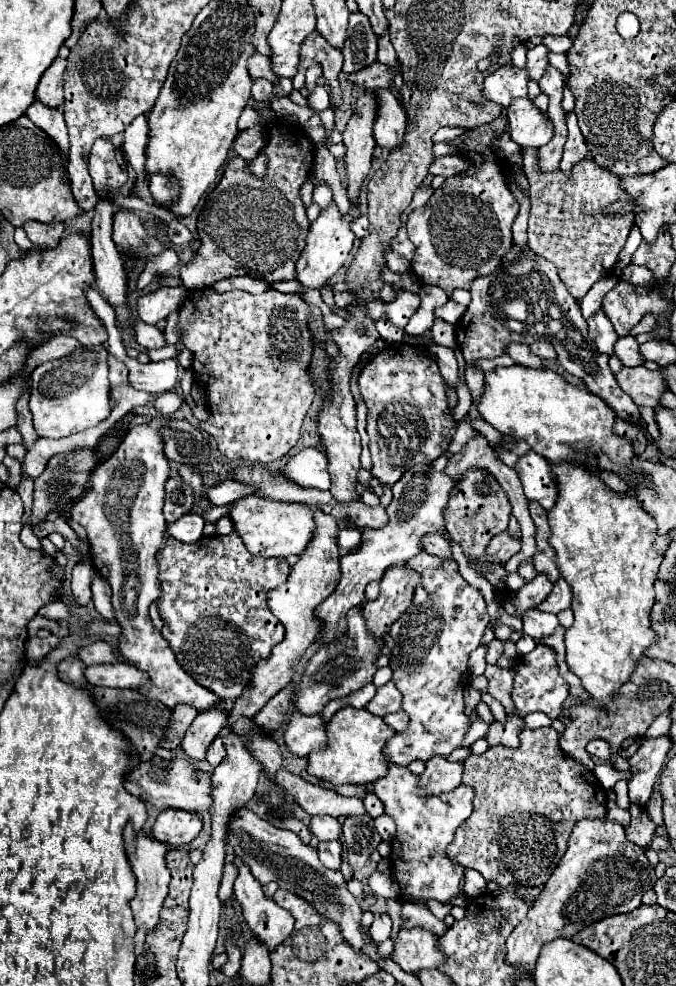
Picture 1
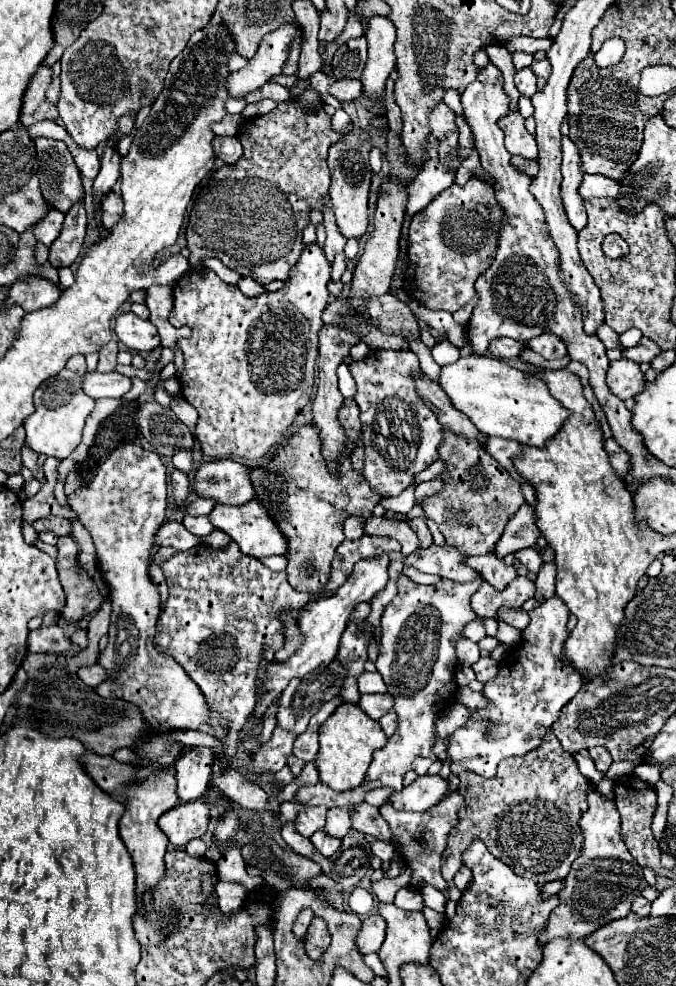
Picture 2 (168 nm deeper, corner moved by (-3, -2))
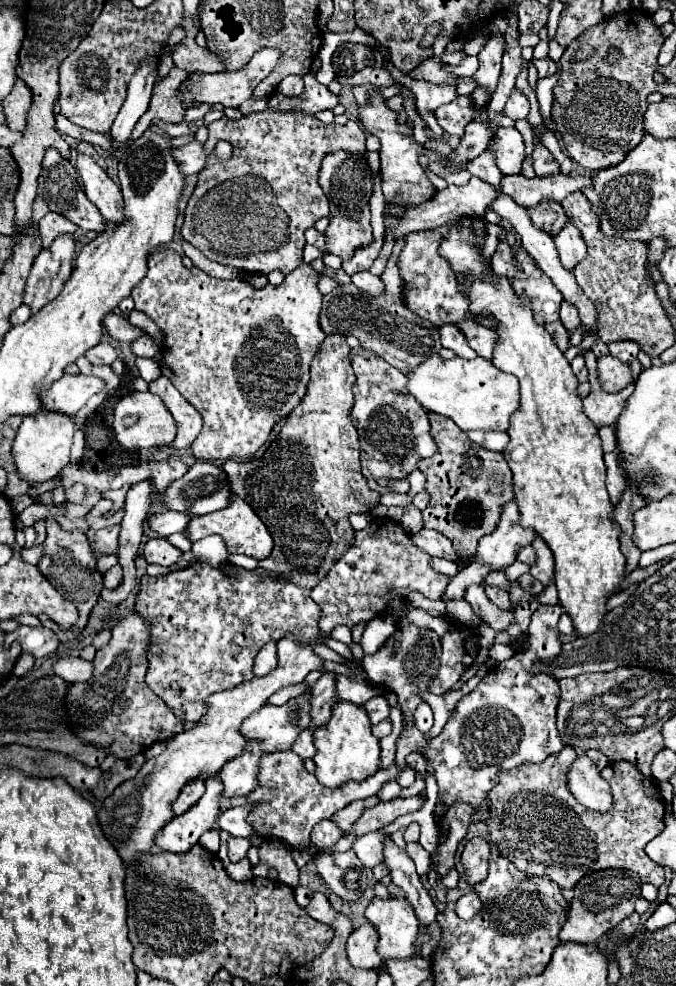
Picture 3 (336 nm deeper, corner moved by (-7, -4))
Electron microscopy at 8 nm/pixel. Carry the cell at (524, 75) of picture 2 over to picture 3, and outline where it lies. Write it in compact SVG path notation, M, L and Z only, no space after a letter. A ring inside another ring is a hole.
M514 87L510 97L508 97L508 101L506 101L504 115L512 117L516 121L516 119L526 119L528 113L530 113L530 101L528 101L528 97L518 87Z

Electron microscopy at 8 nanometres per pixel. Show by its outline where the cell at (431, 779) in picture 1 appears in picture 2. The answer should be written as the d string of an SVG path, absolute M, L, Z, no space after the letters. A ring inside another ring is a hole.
M422 775L412 785L390 795L390 805L400 811L428 811L448 791L448 781L438 775Z

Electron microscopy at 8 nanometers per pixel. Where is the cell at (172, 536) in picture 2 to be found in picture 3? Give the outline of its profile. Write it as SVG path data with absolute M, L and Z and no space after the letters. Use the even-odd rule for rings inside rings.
M154 537L150 539L146 545L144 545L144 551L142 551L144 559L148 563L158 563L158 565L164 565L164 567L170 567L174 565L184 553L174 547L166 537Z

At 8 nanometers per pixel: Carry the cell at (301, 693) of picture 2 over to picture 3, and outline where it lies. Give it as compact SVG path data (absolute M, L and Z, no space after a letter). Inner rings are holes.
M314 671L314 673L308 673L306 677L306 685L308 689L298 695L298 697L292 697L288 703L284 703L282 707L276 707L276 705L264 705L258 713L252 713L244 723L242 723L242 733L246 733L248 739L256 739L256 741L262 741L262 749L266 749L268 753L272 751L288 751L292 747L292 743L298 739L298 733L302 729L306 729L310 725L310 711L312 711L312 705L310 705L310 691L314 687L314 683L322 677L322 671Z

